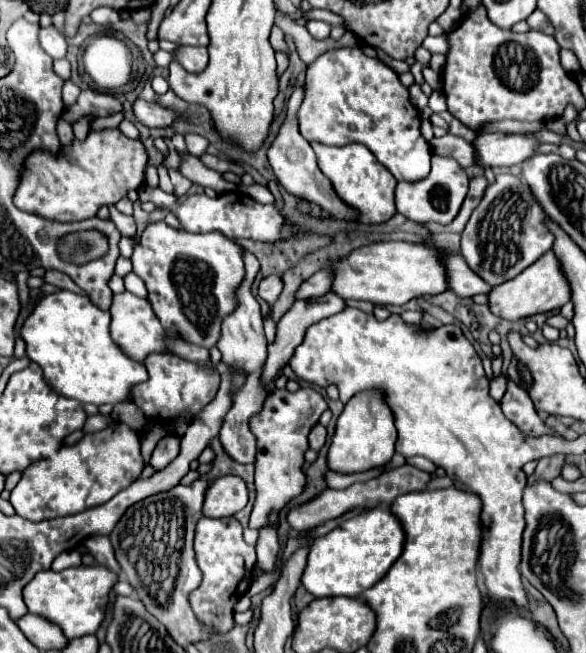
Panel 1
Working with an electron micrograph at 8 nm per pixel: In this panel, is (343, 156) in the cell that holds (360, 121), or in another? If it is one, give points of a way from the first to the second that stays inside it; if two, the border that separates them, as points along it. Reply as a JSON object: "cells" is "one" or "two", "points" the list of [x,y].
{"cells":"two","points":[[319,143],[330,146],[343,146],[348,144],[360,143],[365,145],[365,147],[368,147],[369,151],[373,153],[374,157]]}

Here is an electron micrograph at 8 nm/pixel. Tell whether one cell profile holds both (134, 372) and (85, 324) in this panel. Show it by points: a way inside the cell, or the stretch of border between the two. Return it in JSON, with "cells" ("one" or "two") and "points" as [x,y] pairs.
{"cells":"one","points":[[96,346]]}

